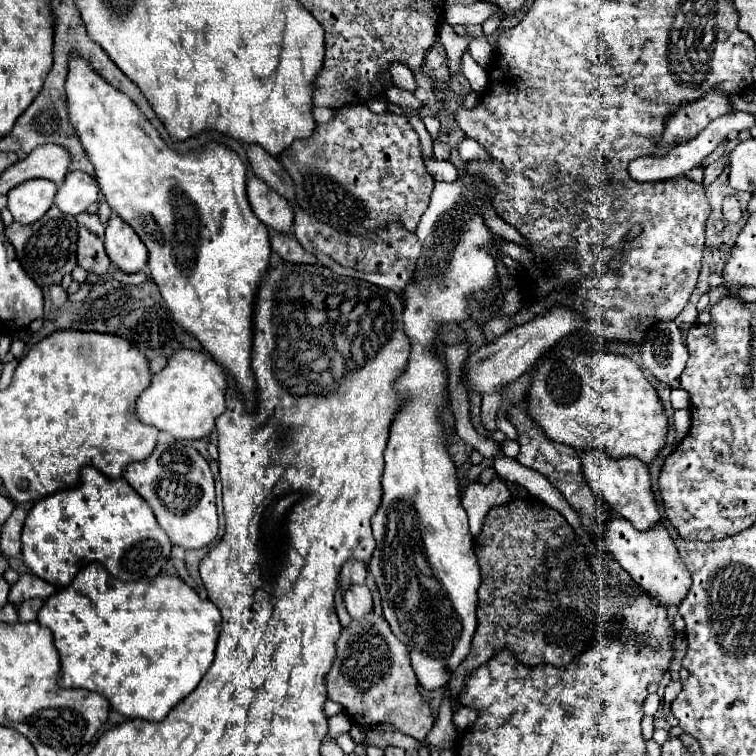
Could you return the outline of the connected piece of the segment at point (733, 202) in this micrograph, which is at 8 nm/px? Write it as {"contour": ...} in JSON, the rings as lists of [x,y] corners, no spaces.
{"contour":[[[725,197],[723,215],[727,221],[739,221],[741,219],[741,207],[739,207],[739,201],[735,197]]]}

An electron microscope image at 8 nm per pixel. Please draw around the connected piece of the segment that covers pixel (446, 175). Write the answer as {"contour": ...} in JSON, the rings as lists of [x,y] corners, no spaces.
{"contour":[[[429,159],[429,161],[425,161],[425,167],[427,167],[427,173],[435,181],[455,181],[457,179],[457,169],[449,161],[443,163],[437,159]]]}

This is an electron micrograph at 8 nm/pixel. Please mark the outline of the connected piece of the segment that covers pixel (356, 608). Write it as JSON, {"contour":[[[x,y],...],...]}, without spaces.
{"contour":[[[349,585],[349,589],[343,593],[345,607],[353,619],[361,619],[371,611],[371,593],[365,585]]]}

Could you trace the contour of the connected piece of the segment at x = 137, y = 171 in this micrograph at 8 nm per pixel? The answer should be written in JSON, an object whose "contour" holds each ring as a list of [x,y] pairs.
{"contour":[[[73,57],[69,63],[69,77],[67,77],[67,105],[69,105],[69,115],[71,115],[71,125],[77,131],[83,149],[87,151],[93,167],[95,167],[95,175],[97,175],[97,183],[101,187],[101,195],[105,197],[105,201],[111,205],[113,213],[117,213],[125,223],[129,223],[135,233],[139,235],[139,239],[145,243],[147,251],[149,251],[149,271],[151,271],[151,279],[157,283],[169,311],[173,313],[175,321],[181,325],[181,329],[185,333],[189,333],[191,337],[195,337],[203,349],[207,349],[213,359],[223,365],[223,369],[227,373],[231,373],[231,377],[235,377],[235,385],[239,385],[239,393],[243,393],[243,401],[247,399],[247,405],[255,405],[255,377],[251,377],[251,305],[255,305],[255,289],[259,289],[259,277],[263,277],[263,273],[267,273],[269,269],[269,257],[271,257],[271,247],[269,247],[269,229],[255,217],[255,213],[251,211],[251,205],[247,201],[247,193],[245,193],[245,185],[247,185],[247,171],[243,161],[239,159],[239,155],[223,145],[211,143],[199,151],[189,151],[189,153],[175,153],[171,151],[165,141],[159,137],[159,133],[155,131],[155,127],[141,115],[139,107],[121,91],[117,91],[115,87],[111,87],[103,77],[99,77],[89,63],[85,63],[83,59]]]}

